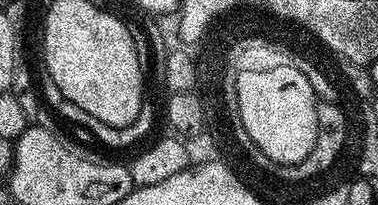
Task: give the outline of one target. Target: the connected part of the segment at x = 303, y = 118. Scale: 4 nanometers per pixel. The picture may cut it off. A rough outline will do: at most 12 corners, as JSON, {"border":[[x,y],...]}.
{"border":[[290,64],[242,77],[242,125],[266,157],[301,163],[318,137]]}

